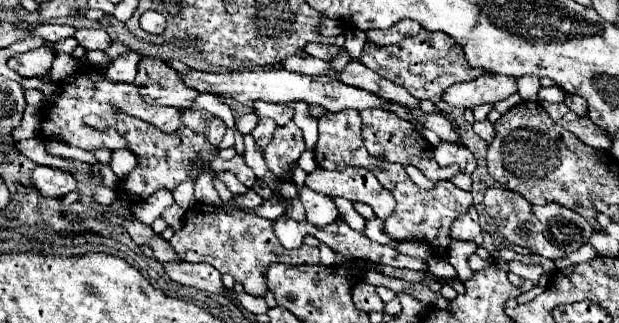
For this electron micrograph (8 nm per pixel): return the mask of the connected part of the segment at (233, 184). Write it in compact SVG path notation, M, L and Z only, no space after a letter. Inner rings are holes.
M219 172L217 176L225 182L225 186L227 186L235 196L243 196L243 194L247 194L247 188L235 178L235 174L231 174L231 172Z

